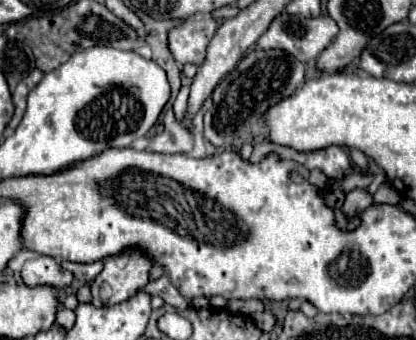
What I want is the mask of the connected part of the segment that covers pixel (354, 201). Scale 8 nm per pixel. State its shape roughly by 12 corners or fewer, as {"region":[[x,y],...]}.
{"region":[[357,187],[347,193],[343,211],[351,215],[367,209],[373,195]]}

